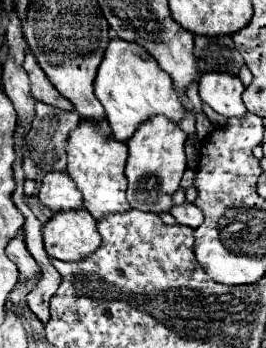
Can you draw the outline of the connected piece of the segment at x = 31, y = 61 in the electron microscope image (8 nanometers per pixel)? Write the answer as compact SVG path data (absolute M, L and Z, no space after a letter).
M27 53L25 57L25 63L23 63L25 71L29 73L29 79L31 79L31 95L37 99L37 101L43 101L47 105L55 105L59 109L73 109L71 101L65 99L55 87L53 83L47 79L47 75L43 73L43 69L39 67L37 59L33 53Z

